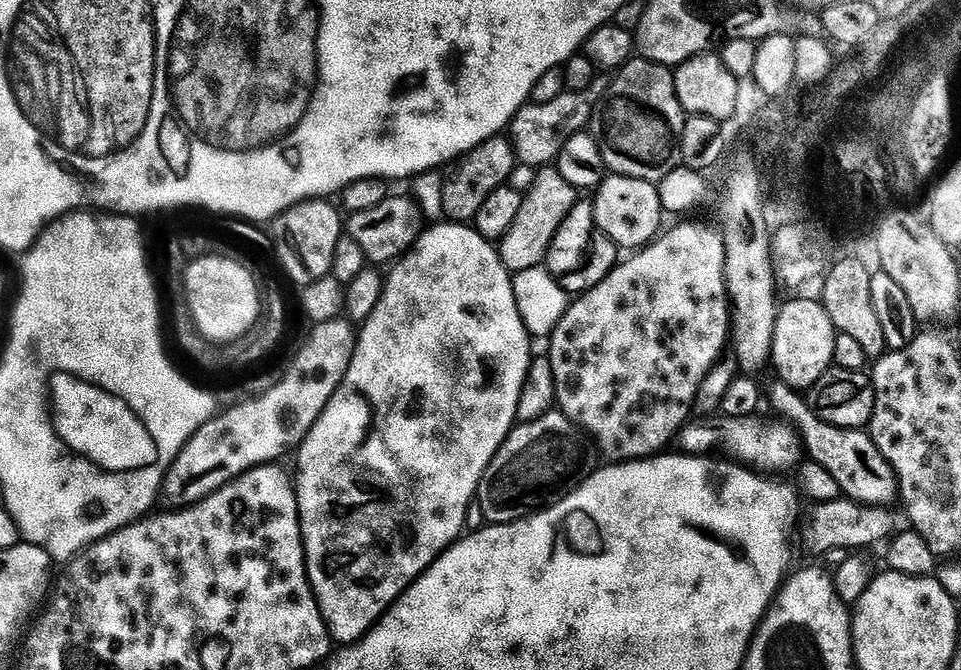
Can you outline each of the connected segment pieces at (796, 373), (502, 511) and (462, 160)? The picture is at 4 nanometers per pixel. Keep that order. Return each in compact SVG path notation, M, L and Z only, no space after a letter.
M819 299L792 300L788 305L785 306L784 304L777 314L770 359L771 367L776 367L776 372L780 375L777 377L783 383L789 384L791 388L797 390L810 390L816 384L821 383L833 367L832 359L834 358L834 338L836 334L836 327L830 322L824 305Z
M556 410L550 411L550 418L538 418L529 424L517 423L512 433L506 438L506 442L494 454L490 466L480 479L480 485L476 491L475 503L480 504L480 512L485 516L488 524L513 524L519 520L525 520L536 512L562 502L575 488L579 488L586 479L584 472L584 452L580 449L580 440L576 426L568 419L560 424L562 418L556 418Z
M503 135L492 136L482 142L473 152L465 152L455 161L452 173L447 173L442 190L443 219L454 224L468 224L475 221L482 202L494 194L494 190L505 187L512 171L517 166L512 145Z

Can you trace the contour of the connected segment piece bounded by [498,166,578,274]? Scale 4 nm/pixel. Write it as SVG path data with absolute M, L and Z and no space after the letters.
M545 166L537 171L533 184L522 197L524 200L518 216L514 218L514 226L510 226L498 242L500 260L512 274L543 265L558 226L562 226L566 214L574 210L578 189L562 178L559 167Z

